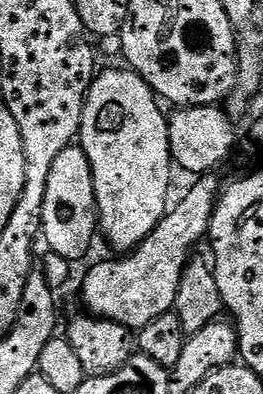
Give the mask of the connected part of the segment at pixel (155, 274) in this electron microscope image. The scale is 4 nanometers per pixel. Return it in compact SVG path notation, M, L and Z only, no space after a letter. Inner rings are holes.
M202 176L178 203L163 214L160 224L135 250L125 256L114 256L111 262L98 262L82 282L82 302L95 318L107 318L124 324L135 332L143 330L156 316L174 309L176 292L194 245L206 234L214 218L214 201L219 201L220 186L214 176Z

